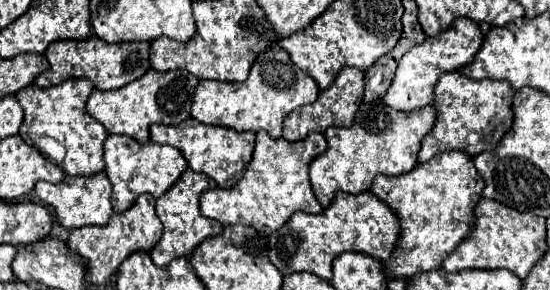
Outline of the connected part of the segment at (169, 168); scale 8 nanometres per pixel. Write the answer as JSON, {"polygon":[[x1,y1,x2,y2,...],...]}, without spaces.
{"polygon":[[108,135,104,141,104,173,108,175,114,191,112,191,112,205,114,213,124,213,134,205,134,201,142,193,152,193,152,197,164,195,188,169,188,163,180,155,178,149,172,145,140,145,132,137,126,135]]}

